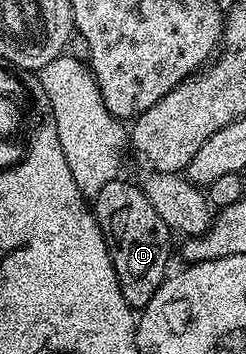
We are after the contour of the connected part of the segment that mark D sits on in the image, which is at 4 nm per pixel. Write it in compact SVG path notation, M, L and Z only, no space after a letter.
M125 179L106 183L102 191L94 194L96 222L100 224L118 283L122 287L122 299L133 311L139 311L154 299L160 284L166 279L168 269L168 237L170 230L162 223L162 215L154 211L154 203L146 199L139 184L132 185Z

